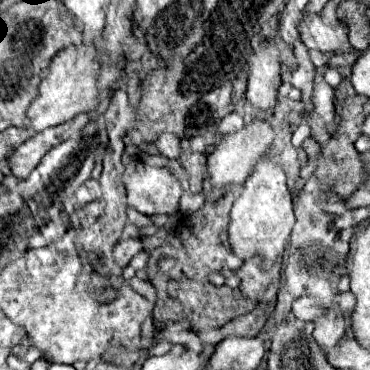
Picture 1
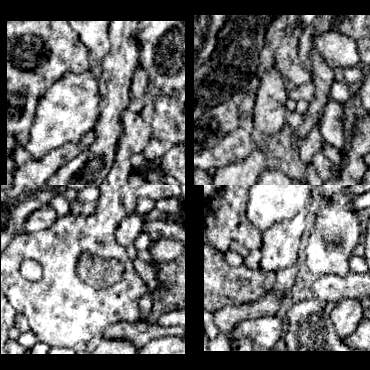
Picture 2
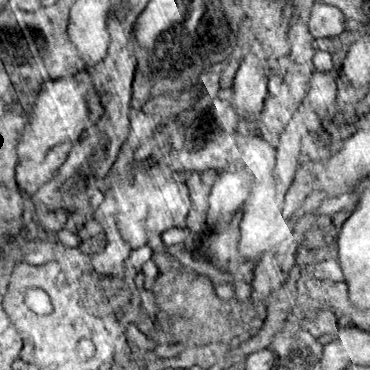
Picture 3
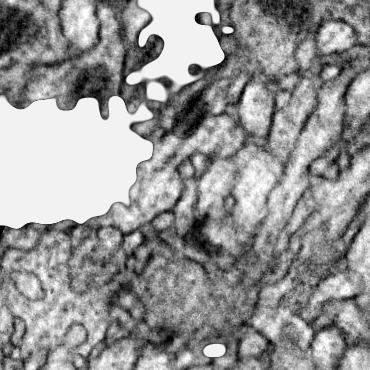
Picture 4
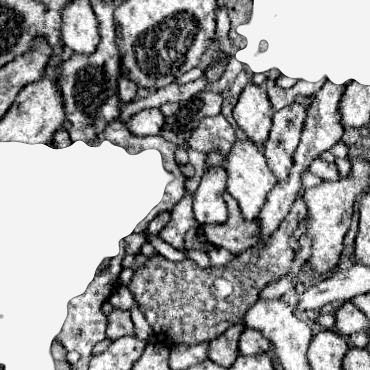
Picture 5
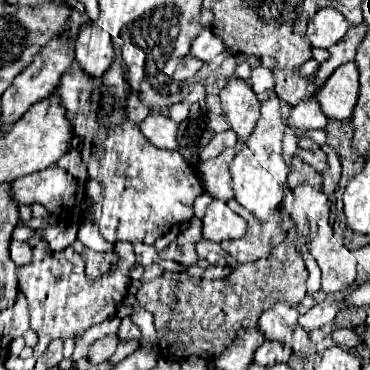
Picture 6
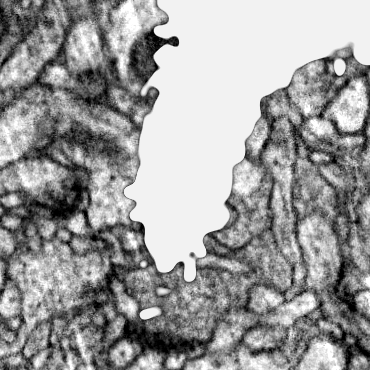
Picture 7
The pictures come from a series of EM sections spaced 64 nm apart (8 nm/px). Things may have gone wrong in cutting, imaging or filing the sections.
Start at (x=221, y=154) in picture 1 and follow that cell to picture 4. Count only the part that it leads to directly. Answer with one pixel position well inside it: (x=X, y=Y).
(x=213, y=188)

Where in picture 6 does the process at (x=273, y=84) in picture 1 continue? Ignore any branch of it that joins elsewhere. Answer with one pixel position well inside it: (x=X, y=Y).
(x=240, y=104)

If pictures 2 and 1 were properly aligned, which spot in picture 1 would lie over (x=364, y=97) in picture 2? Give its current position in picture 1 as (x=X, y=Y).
(x=356, y=82)

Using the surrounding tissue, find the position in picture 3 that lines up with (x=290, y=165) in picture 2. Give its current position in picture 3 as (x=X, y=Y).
(x=274, y=135)

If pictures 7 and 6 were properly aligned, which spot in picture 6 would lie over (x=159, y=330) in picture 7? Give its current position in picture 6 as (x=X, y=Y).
(x=172, y=343)

